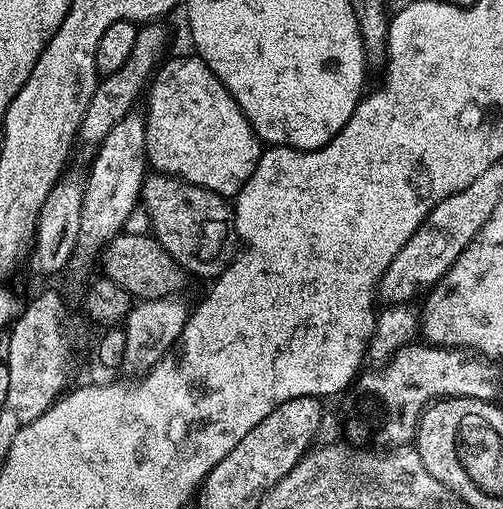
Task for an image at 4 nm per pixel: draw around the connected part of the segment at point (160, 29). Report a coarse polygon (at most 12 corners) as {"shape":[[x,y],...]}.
{"shape":[[163,22],[139,28],[121,70],[100,79],[79,136],[98,146],[164,63]]}

